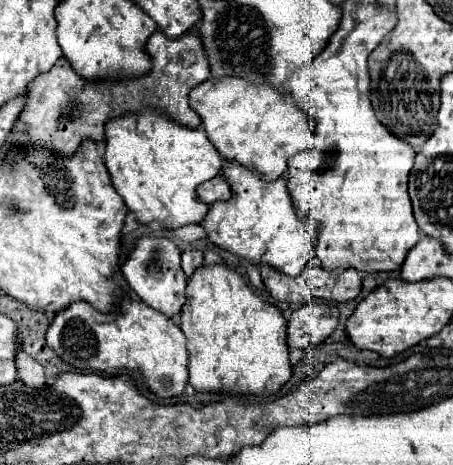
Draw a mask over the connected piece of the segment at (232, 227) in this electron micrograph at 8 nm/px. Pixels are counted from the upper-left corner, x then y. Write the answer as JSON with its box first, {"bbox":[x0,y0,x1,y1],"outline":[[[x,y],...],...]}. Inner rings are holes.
{"bbox":[203,160,319,276],"outline":[[[225,160],[221,176],[229,182],[233,196],[227,202],[217,202],[209,208],[203,220],[207,238],[253,264],[265,262],[287,276],[299,276],[299,272],[313,258],[319,232],[293,208],[293,200],[287,190],[287,178],[281,176],[279,180],[267,182],[243,164],[229,160]]]}

